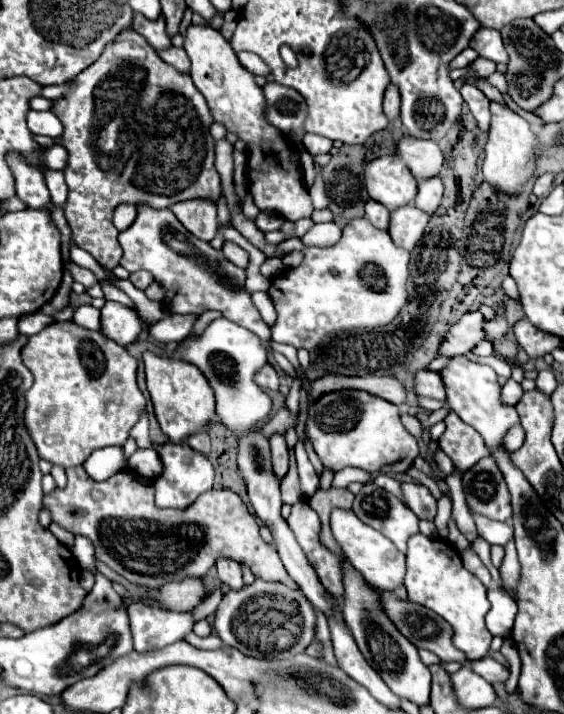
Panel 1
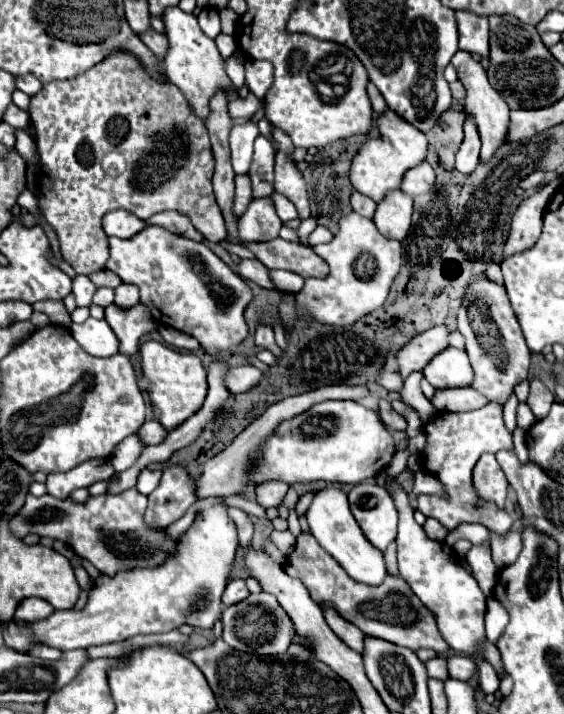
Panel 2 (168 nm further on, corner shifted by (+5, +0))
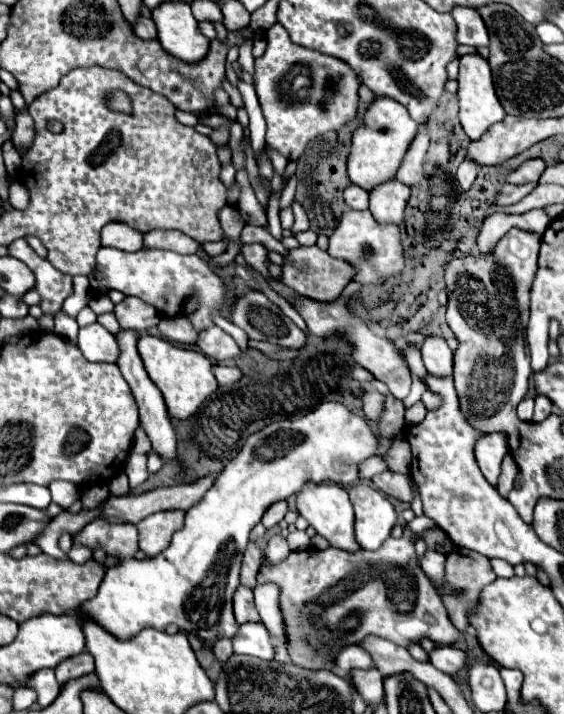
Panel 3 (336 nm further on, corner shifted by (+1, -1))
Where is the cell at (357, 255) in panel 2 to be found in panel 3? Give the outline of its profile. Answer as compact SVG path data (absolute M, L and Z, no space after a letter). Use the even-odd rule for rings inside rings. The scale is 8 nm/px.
M346 209L338 227L334 229L330 237L328 253L338 259L346 259L356 267L354 281L360 281L364 285L370 283L382 283L386 277L396 275L404 269L404 257L402 257L402 245L400 245L400 231L398 225L378 223L372 213L366 211L354 211Z

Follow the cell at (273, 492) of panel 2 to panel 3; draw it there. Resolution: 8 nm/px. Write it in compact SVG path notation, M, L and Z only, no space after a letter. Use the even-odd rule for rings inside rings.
M278 501L276 505L272 505L272 507L268 509L268 513L264 513L264 517L262 517L262 525L264 525L266 529L270 529L270 527L278 525L278 523L284 519L286 511L288 511L286 501Z

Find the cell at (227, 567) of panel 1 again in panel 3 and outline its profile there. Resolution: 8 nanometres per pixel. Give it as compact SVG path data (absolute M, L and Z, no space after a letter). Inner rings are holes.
M242 585L234 593L234 615L236 621L242 623L262 623L256 607L254 607L254 595L250 589L244 589Z

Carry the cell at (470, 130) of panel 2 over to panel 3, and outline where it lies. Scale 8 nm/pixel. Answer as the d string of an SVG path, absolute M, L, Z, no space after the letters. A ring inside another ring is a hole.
M464 159L464 161L460 163L458 173L456 173L456 179L458 179L462 191L470 191L472 183L474 183L474 179L476 179L476 175L478 175L478 171L480 171L480 167L478 167L478 165L472 165L468 159Z

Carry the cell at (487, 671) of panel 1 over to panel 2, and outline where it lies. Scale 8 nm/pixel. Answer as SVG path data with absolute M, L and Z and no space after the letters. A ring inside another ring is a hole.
M450 654L448 658L448 672L450 678L458 678L458 680L470 680L476 672L476 664L462 654Z

